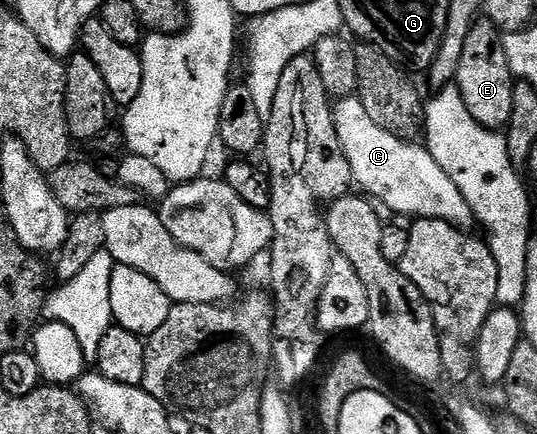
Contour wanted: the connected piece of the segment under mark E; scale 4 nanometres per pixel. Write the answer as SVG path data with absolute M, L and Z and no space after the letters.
M479 18L464 42L464 55L460 57L460 70L456 77L456 86L468 106L468 114L480 122L480 126L502 130L512 118L513 88L516 78L508 66L508 54L504 54L503 33L499 32L491 20Z

